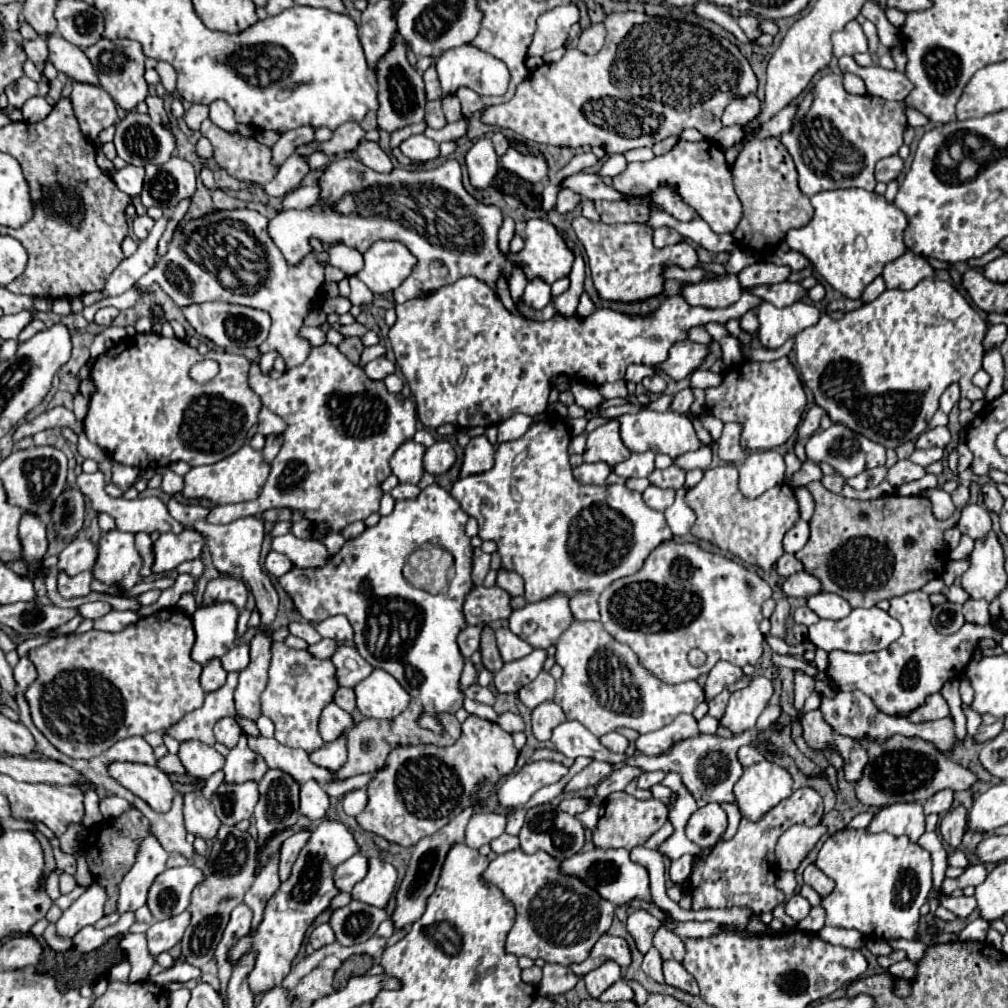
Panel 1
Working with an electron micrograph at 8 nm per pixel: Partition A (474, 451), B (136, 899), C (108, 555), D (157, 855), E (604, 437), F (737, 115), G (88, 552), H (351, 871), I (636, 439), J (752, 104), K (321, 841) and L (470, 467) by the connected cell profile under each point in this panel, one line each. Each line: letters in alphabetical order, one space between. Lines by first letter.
A L
B D
C
E
F J
G
H
I
K

